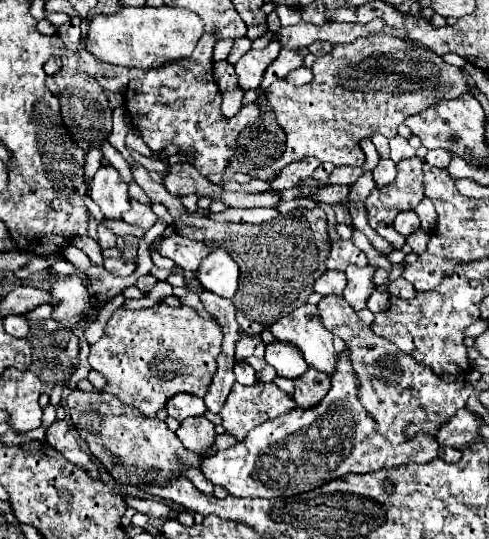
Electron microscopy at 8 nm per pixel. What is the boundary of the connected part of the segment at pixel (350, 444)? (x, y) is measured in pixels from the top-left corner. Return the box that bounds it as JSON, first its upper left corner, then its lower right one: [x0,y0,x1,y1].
[202,347,440,499]

